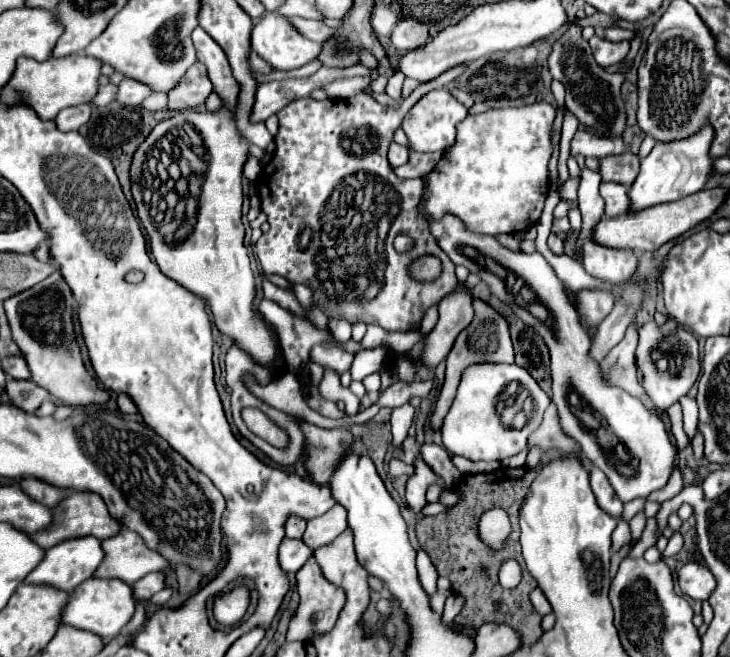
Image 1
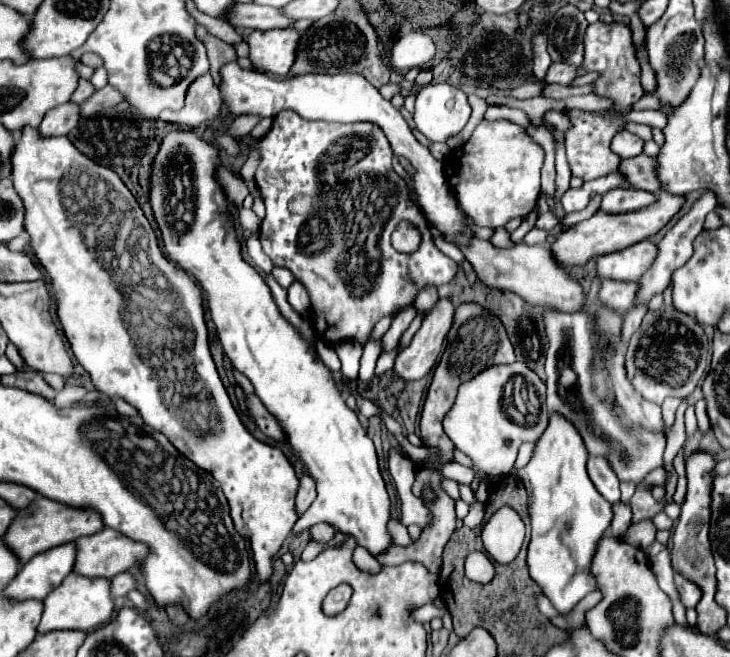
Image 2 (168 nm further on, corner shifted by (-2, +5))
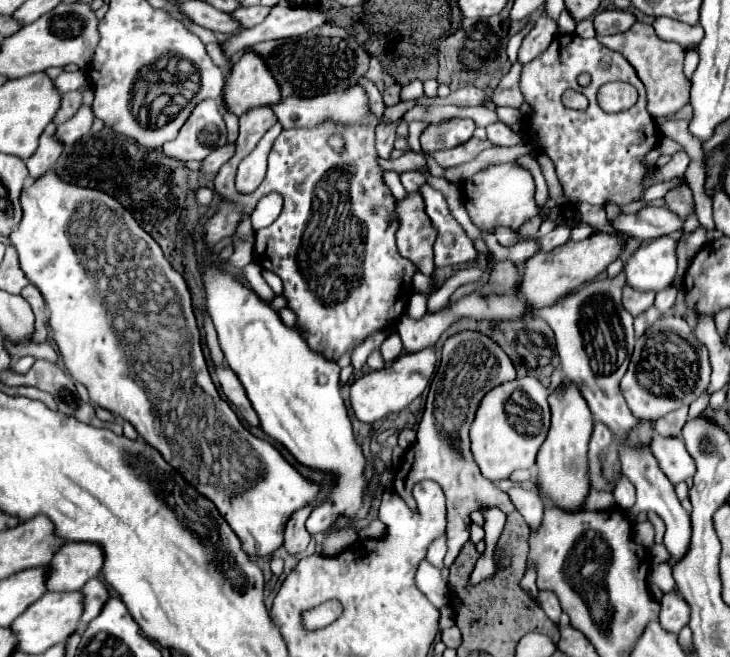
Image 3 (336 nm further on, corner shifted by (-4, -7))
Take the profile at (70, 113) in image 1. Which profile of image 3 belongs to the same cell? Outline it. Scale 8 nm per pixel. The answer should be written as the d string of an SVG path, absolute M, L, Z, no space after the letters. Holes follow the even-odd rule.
M49 124L43 130L43 134L39 136L39 146L37 146L35 154L29 156L29 160L25 162L31 180L49 172L53 168L53 164L57 162L57 158L61 156L63 142L55 136L55 132L57 132L57 124Z

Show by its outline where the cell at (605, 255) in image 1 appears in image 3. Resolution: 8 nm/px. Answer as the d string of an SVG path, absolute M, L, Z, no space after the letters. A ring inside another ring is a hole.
M661 236L647 244L641 244L635 252L631 252L625 258L623 266L627 286L635 290L653 290L653 292L667 288L677 272L675 246L677 246L675 238Z

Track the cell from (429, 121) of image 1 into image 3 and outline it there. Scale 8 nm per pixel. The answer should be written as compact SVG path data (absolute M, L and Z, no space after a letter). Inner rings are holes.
M443 118L429 122L421 132L421 146L427 152L455 148L473 136L475 122L469 118Z

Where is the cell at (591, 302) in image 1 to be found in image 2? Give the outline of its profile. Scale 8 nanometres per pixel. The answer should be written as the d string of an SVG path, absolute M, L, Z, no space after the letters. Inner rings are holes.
M603 280L599 300L609 308L617 308L617 312L627 312L635 302L637 290L639 290L637 282Z

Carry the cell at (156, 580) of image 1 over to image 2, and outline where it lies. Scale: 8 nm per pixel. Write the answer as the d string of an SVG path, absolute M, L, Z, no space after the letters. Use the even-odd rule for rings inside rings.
M129 572L113 576L113 578L109 578L109 582L111 582L111 598L113 598L113 602L123 600L127 596L127 592L135 588L135 580L133 580L133 576Z

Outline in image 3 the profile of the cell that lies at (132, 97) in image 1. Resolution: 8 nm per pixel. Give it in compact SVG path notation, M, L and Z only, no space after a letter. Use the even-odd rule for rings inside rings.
M81 106L79 112L71 120L67 120L65 124L59 126L57 134L59 134L61 140L65 140L65 146L69 146L69 144L73 144L75 140L79 140L83 134L87 134L91 130L93 120L95 120L95 116L93 116L91 106Z

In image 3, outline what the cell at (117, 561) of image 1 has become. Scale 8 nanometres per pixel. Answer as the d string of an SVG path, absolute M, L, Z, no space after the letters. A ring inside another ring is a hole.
M89 542L65 544L49 564L47 588L51 592L81 590L91 578L101 574L101 548Z

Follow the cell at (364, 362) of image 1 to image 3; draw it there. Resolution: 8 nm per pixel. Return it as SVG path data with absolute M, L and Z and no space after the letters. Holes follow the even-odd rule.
M413 294L411 300L409 300L409 306L407 306L407 316L413 318L413 320L419 320L423 318L427 312L427 296L425 294Z

